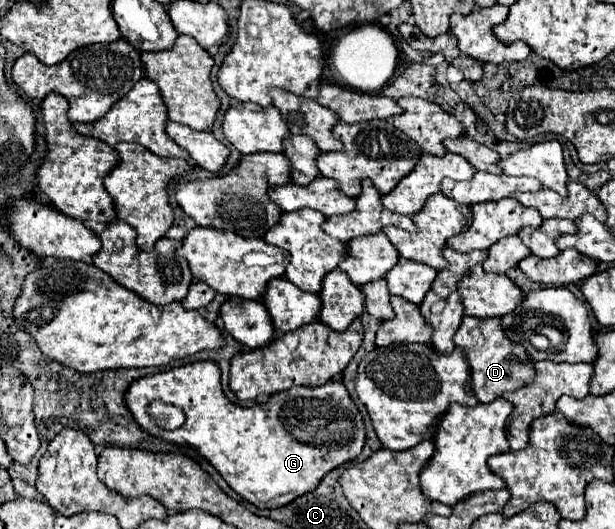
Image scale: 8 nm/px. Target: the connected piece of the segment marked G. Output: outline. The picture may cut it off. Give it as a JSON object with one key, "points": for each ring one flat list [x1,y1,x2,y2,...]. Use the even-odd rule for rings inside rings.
{"points":[[197,361,133,381,127,407,151,435,199,449,239,497,261,509,283,507,315,491,329,471,359,457,367,439,363,417,361,413,357,417,357,405,341,381,313,389,291,387,263,405,237,407,223,395,221,371,213,361],[155,399,181,407,187,415,183,427,175,431,159,427,147,411]]}

